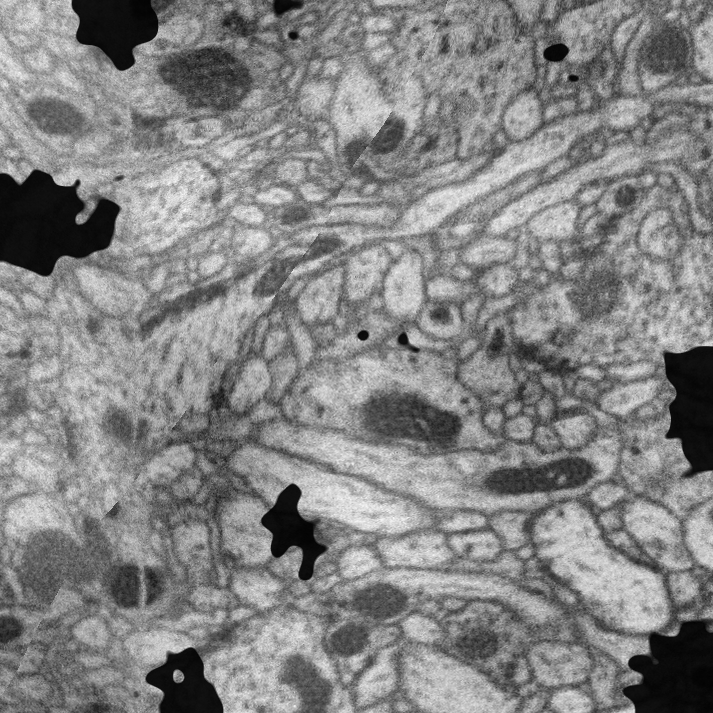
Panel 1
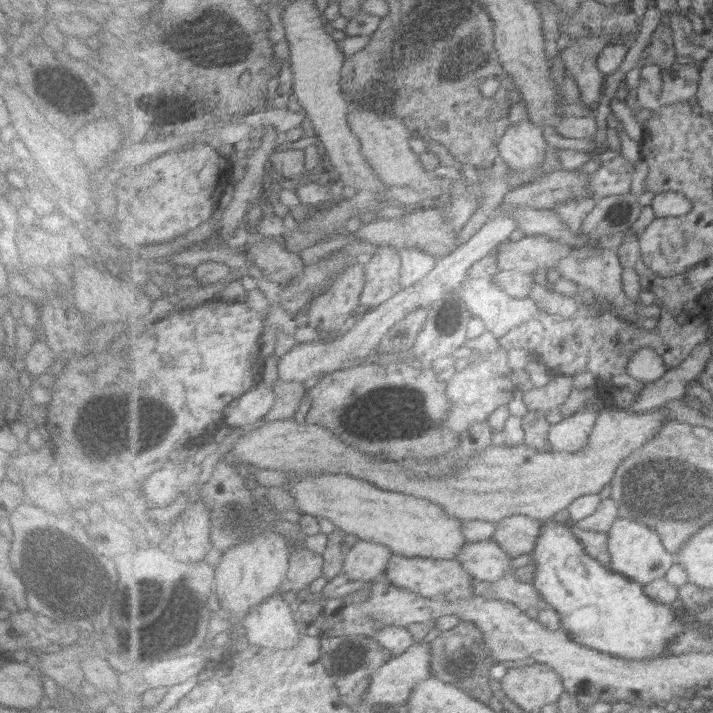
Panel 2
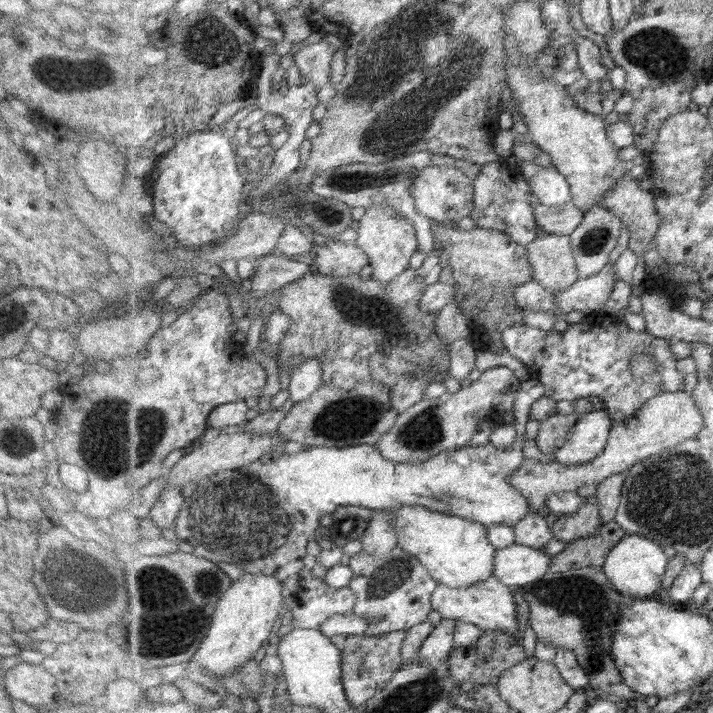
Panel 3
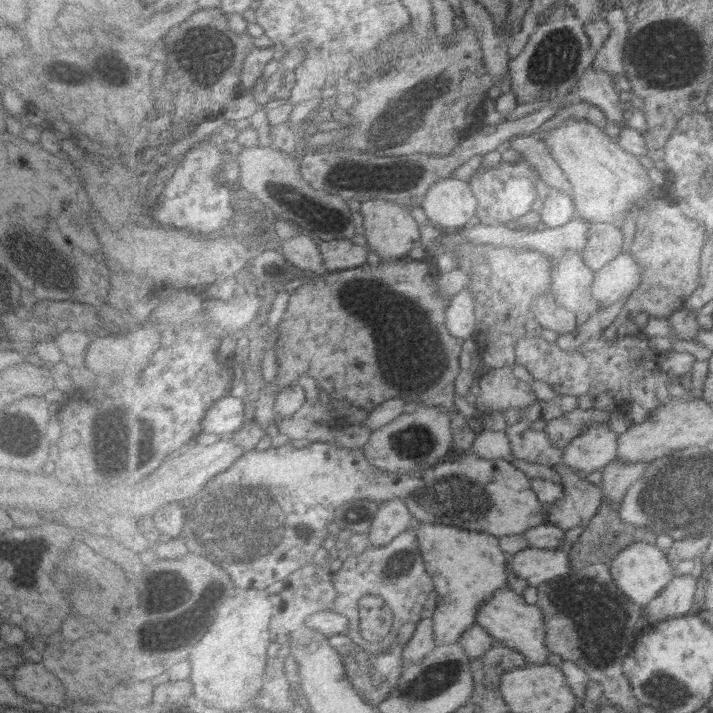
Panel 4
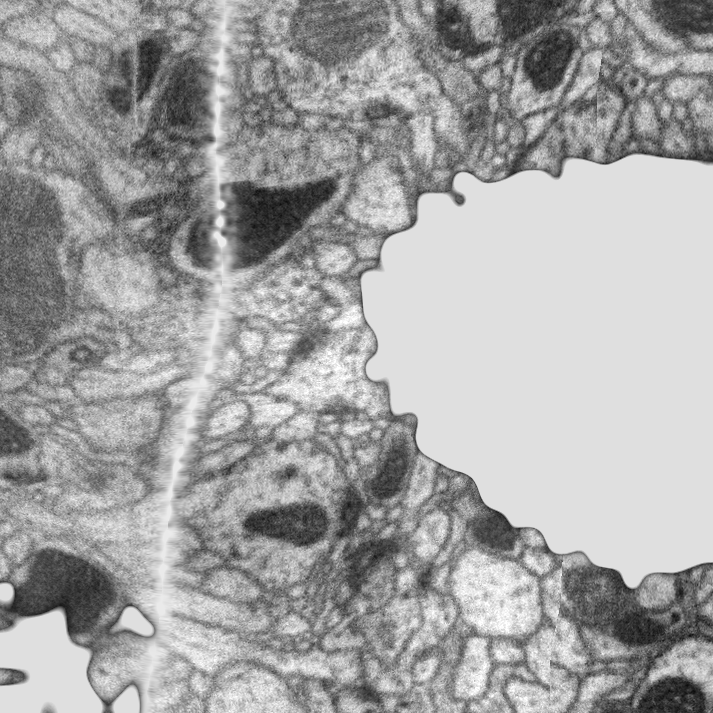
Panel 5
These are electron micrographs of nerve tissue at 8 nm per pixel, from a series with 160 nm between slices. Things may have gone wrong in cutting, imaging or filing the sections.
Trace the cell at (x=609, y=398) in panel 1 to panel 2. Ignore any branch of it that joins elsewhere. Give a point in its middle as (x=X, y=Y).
(x=672, y=388)

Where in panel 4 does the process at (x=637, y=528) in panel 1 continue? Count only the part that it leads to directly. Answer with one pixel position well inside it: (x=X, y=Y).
(x=642, y=571)

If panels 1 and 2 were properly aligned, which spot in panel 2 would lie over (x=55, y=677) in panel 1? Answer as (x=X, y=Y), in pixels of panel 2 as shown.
(x=49, y=706)

